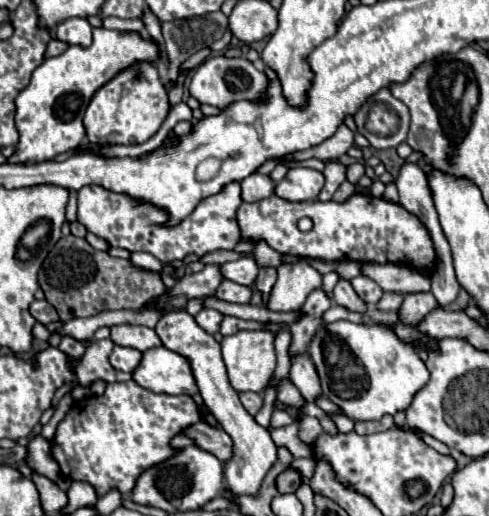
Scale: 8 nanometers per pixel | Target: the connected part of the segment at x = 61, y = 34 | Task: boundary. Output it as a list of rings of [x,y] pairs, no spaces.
[[[68,18],[56,26],[56,38],[68,44],[90,46],[92,42],[92,26],[86,18]]]

